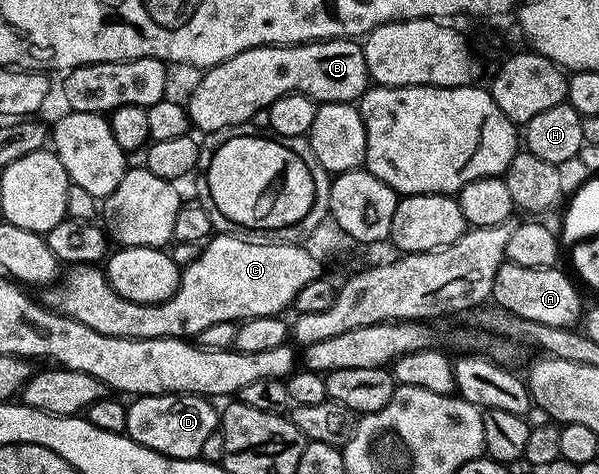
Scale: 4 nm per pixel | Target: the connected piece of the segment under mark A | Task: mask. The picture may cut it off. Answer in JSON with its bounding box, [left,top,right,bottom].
[492,262,583,328]

